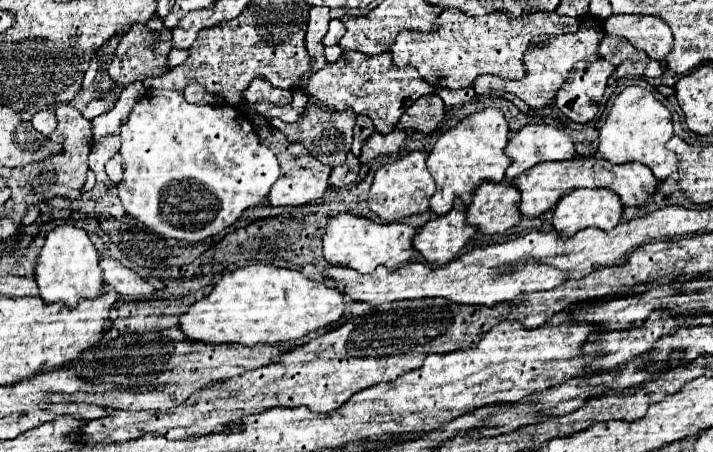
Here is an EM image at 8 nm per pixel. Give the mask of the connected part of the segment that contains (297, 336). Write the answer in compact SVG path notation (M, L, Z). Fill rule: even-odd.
M257 264L223 274L209 296L195 302L179 316L179 328L189 340L207 344L293 344L303 338L325 334L331 324L343 318L343 308L343 294L339 290L309 280L297 270Z

